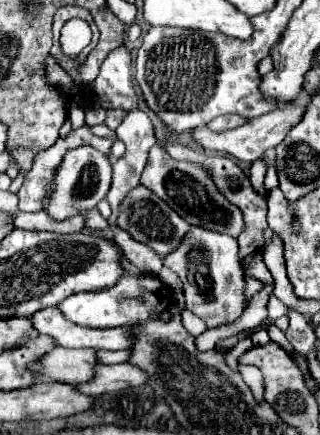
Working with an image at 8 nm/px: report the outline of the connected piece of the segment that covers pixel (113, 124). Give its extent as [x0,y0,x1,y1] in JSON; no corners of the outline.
[105,109,125,131]

